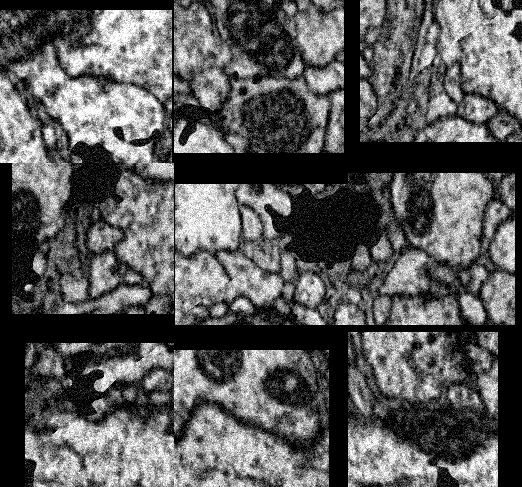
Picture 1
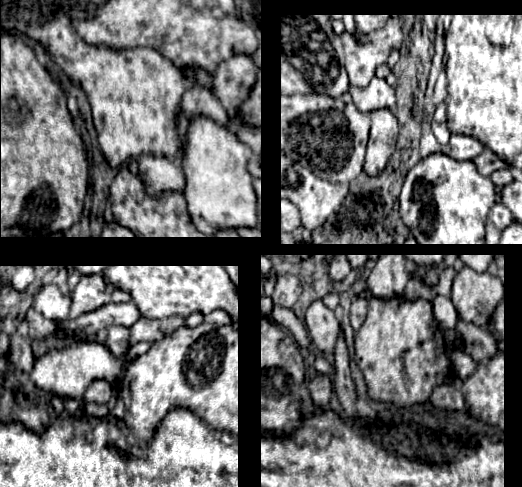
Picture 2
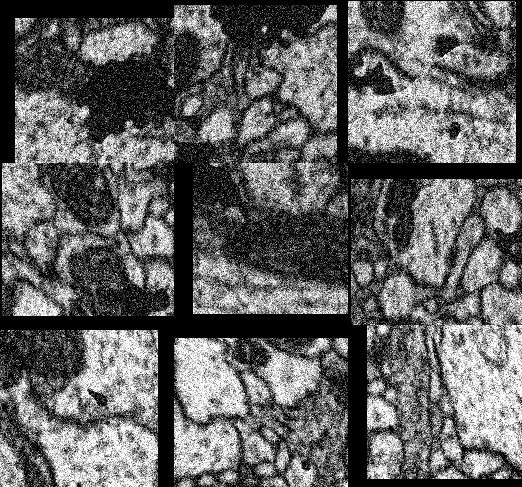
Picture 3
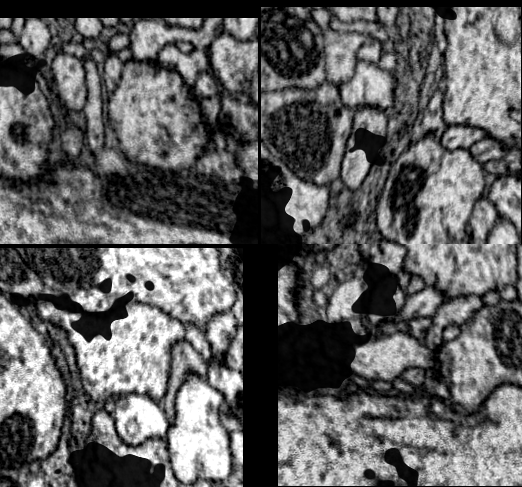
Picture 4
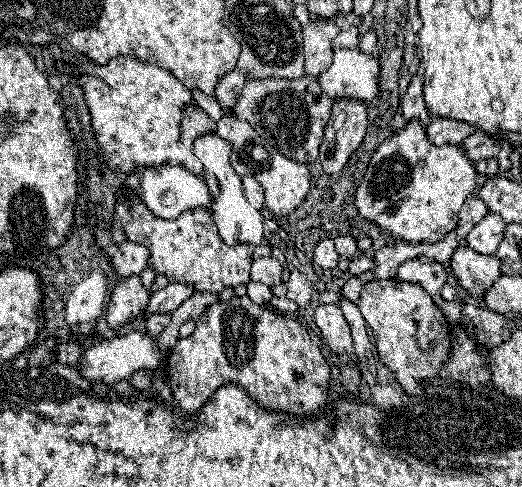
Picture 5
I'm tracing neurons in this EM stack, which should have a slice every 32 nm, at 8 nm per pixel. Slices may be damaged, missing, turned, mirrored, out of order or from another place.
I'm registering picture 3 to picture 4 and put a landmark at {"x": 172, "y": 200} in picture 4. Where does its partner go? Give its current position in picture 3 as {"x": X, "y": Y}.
{"x": 300, "y": 248}

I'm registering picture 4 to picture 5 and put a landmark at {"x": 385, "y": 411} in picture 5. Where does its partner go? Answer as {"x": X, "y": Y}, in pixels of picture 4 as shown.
{"x": 105, "y": 172}

